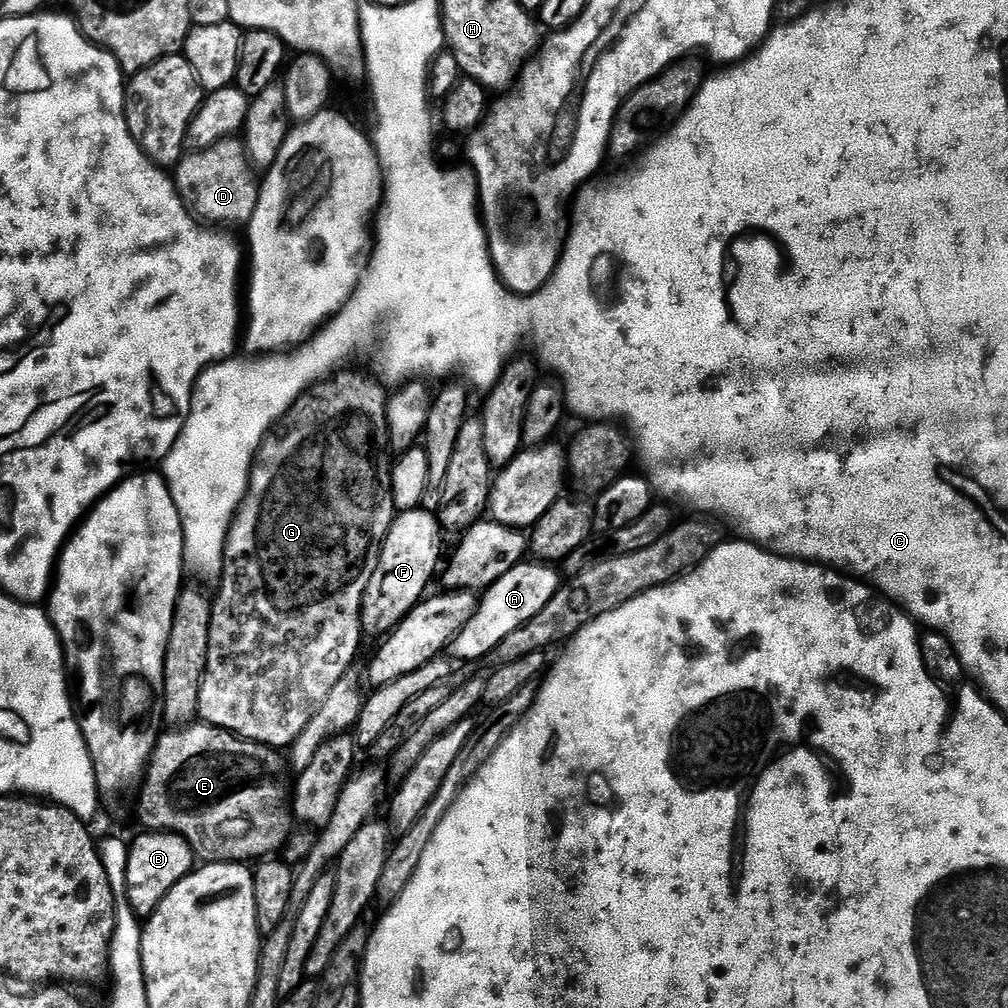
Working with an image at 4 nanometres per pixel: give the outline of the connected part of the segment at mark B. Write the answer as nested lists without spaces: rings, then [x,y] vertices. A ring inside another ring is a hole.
[[[141,831],[136,841],[131,841],[128,849],[128,865],[126,866],[126,890],[130,906],[137,918],[147,918],[158,910],[162,898],[170,894],[170,890],[188,873],[193,871],[194,853],[192,847],[182,836],[175,832]]]

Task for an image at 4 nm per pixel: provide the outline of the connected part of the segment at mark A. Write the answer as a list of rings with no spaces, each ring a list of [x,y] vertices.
[[[521,562],[515,564],[502,578],[483,589],[479,597],[474,614],[466,626],[452,640],[450,652],[453,652],[460,660],[480,660],[488,656],[492,651],[499,649],[514,630],[518,630],[526,622],[530,622],[554,598],[554,594],[560,589],[562,576],[555,572],[553,565],[548,562],[536,562],[528,564]]]

